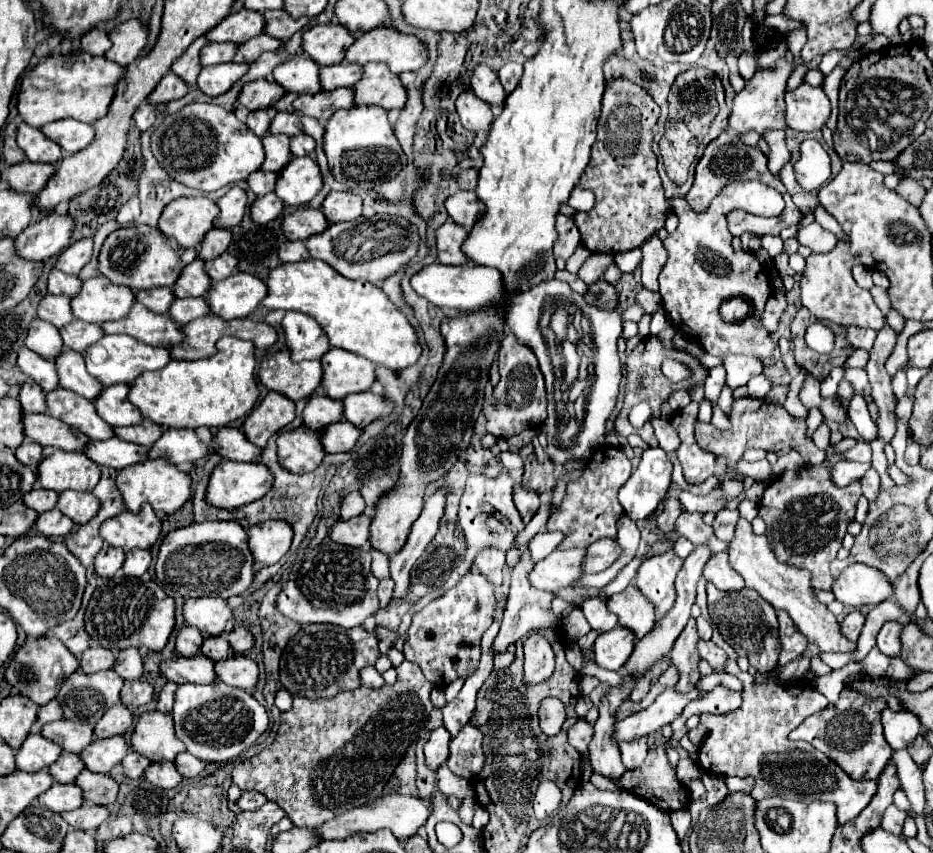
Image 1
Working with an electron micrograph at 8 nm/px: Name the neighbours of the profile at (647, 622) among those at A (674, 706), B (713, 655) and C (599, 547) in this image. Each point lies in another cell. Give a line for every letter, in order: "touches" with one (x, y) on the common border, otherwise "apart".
A: apart
B: apart
C: apart

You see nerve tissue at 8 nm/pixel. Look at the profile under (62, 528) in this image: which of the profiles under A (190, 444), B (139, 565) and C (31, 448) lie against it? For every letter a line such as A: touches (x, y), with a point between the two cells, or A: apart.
A: apart
B: apart
C: apart

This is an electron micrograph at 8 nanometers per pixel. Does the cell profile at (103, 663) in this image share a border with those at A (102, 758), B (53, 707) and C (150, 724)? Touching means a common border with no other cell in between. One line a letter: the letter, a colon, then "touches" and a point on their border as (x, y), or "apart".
A: apart
B: apart
C: apart

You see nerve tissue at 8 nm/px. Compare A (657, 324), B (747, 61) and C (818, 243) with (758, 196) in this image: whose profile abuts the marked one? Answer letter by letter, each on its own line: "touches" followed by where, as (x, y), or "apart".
A: touches (666, 313)
B: apart
C: apart

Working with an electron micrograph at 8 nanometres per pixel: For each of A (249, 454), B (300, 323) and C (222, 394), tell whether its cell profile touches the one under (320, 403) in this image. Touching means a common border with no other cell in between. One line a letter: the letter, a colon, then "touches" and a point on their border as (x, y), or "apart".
A: apart
B: apart
C: apart

